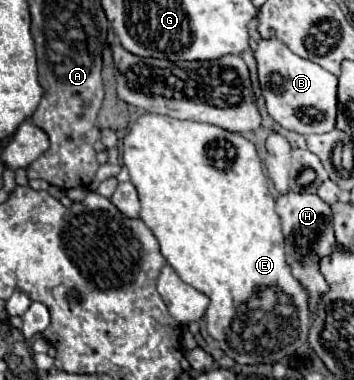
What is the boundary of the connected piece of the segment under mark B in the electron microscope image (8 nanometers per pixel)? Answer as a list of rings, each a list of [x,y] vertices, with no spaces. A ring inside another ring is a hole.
[[[261,40],[255,48],[259,66],[259,84],[267,100],[269,116],[287,130],[297,134],[325,134],[335,128],[337,118],[337,76],[323,70],[319,64],[291,54],[283,42]]]

